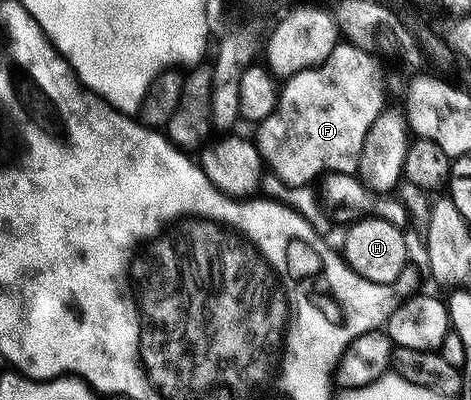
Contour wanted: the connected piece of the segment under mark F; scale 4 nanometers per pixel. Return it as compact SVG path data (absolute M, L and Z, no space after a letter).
M340 42L335 45L329 58L325 58L325 62L286 77L281 88L279 104L273 114L269 114L269 118L258 121L259 133L254 133L253 136L270 175L282 180L284 184L307 186L329 172L358 173L361 146L365 146L369 126L373 126L373 122L385 107L383 88L379 85L383 80L383 72L369 53L367 48L358 48L350 42Z

